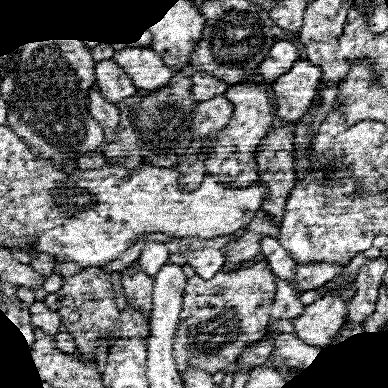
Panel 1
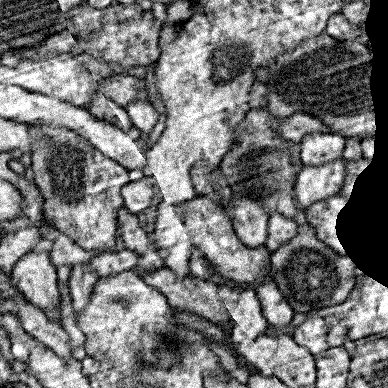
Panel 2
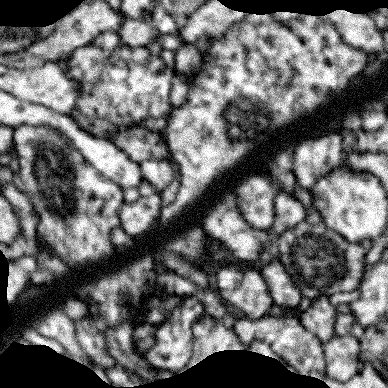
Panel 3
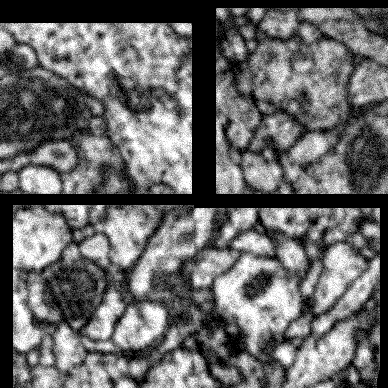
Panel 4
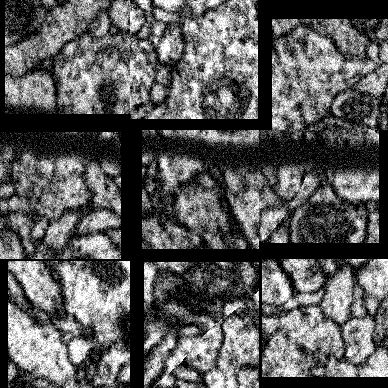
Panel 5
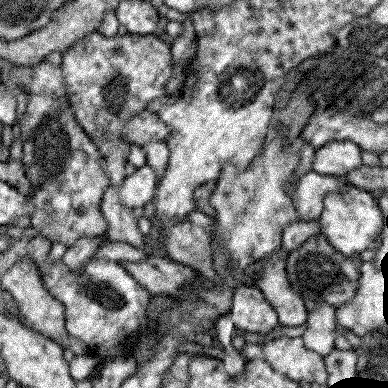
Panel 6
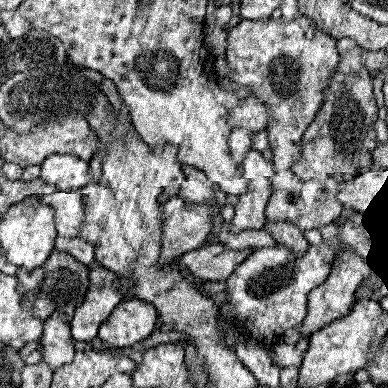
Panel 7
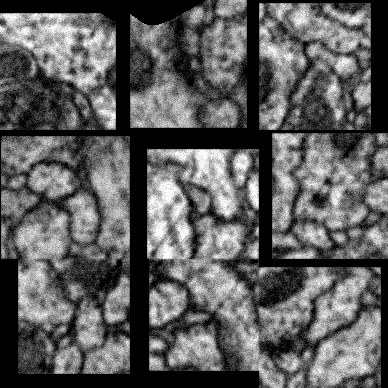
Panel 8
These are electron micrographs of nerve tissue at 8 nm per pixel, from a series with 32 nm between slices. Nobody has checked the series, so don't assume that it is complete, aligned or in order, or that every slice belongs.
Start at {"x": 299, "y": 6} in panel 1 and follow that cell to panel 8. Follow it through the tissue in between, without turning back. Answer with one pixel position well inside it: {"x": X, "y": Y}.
{"x": 88, "y": 328}

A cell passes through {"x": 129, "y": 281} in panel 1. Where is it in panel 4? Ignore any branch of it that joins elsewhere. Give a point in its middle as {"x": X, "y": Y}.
{"x": 281, "y": 127}

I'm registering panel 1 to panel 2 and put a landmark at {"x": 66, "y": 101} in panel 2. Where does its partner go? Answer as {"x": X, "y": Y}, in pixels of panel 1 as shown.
{"x": 147, "y": 363}

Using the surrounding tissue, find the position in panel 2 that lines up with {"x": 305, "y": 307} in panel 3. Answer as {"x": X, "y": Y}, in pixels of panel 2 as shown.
{"x": 298, "y": 323}

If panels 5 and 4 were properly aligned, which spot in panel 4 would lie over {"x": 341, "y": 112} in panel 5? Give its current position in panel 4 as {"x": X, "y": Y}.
{"x": 27, "y": 66}

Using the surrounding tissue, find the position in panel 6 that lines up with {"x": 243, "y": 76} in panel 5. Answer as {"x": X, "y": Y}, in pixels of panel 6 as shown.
{"x": 258, "y": 65}

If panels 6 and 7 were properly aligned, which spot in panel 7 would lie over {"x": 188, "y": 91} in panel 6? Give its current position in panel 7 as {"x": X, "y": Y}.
{"x": 211, "y": 76}

